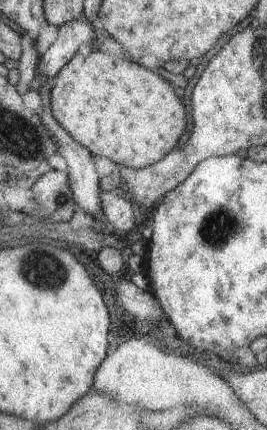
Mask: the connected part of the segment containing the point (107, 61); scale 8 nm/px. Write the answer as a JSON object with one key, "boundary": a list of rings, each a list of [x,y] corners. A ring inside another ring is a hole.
{"boundary":[[[94,48],[91,54],[83,56],[82,54],[75,54],[66,66],[63,66],[56,76],[56,84],[51,88],[51,111],[55,119],[62,125],[62,128],[72,135],[74,140],[77,140],[82,146],[85,146],[90,154],[97,160],[110,159],[113,163],[118,164],[120,167],[132,167],[133,169],[143,169],[161,158],[164,158],[180,140],[180,136],[186,130],[186,108],[182,105],[180,98],[176,95],[173,85],[153,71],[148,69],[146,62],[137,62],[134,60],[120,59],[116,55],[108,55]]]}

